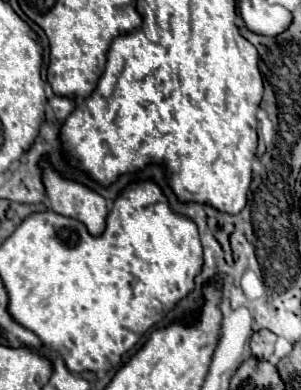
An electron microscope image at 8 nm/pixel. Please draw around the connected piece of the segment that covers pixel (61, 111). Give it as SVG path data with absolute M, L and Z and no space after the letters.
M52 96L48 100L48 104L52 106L56 120L60 120L60 122L66 120L68 114L74 110L74 100L72 98L64 98L64 96Z

